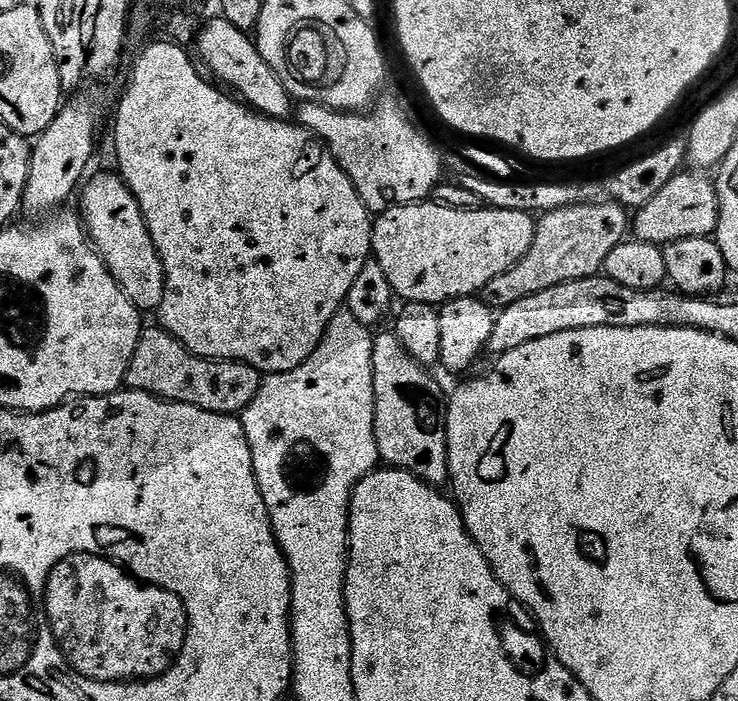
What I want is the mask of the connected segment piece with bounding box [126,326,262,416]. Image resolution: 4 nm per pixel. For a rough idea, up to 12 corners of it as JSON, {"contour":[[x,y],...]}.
{"contour":[[145,327],[126,384],[214,414],[243,413],[262,373],[207,360]]}

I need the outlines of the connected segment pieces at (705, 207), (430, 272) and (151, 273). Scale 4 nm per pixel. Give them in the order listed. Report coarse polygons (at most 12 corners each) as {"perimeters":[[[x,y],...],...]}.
{"perimeters":[[[696,170],[677,172],[635,209],[631,235],[661,246],[711,237],[720,199]],[[435,202],[375,217],[393,293],[483,293],[528,253],[530,212]],[[100,172],[78,212],[92,247],[141,313],[164,267],[134,194]]]}

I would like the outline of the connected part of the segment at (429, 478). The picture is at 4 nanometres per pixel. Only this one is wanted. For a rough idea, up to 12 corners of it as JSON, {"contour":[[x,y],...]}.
{"contour":[[377,331],[381,461],[444,486],[446,392],[395,331]]}

